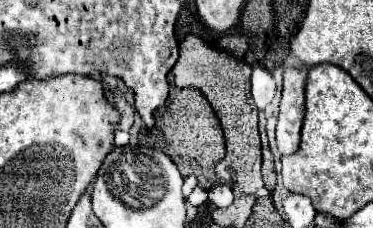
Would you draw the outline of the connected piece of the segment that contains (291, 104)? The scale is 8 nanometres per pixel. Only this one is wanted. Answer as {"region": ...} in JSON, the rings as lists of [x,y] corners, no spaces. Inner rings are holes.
{"region":[[[306,67],[284,71],[284,89],[276,125],[276,143],[280,155],[296,153],[300,147],[300,127],[304,121],[304,85]]]}

